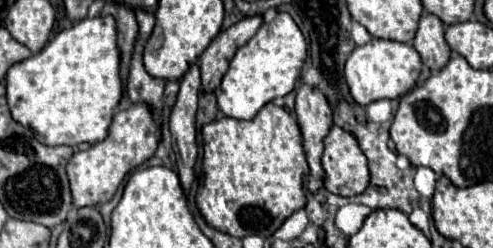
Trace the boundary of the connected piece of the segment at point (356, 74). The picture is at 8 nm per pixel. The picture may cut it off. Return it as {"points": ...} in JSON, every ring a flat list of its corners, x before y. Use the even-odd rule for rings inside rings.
{"points":[[372,39,370,43,356,47,346,61,346,83,358,105,368,105,378,99,396,99,412,91,420,77,422,61,418,51,410,43]]}

